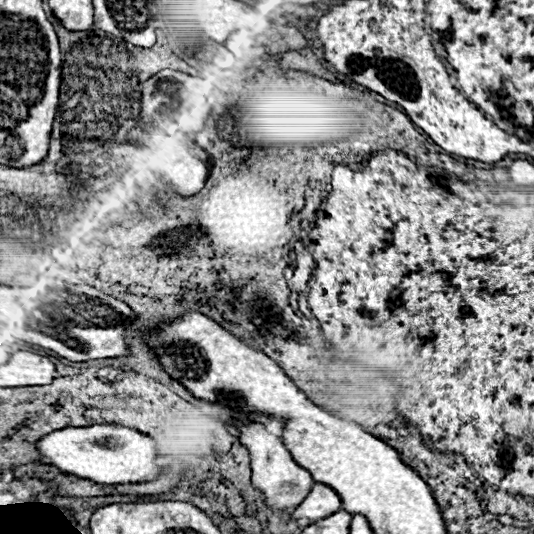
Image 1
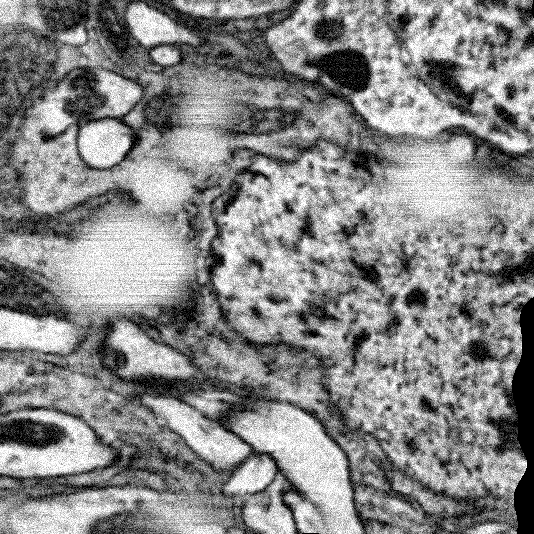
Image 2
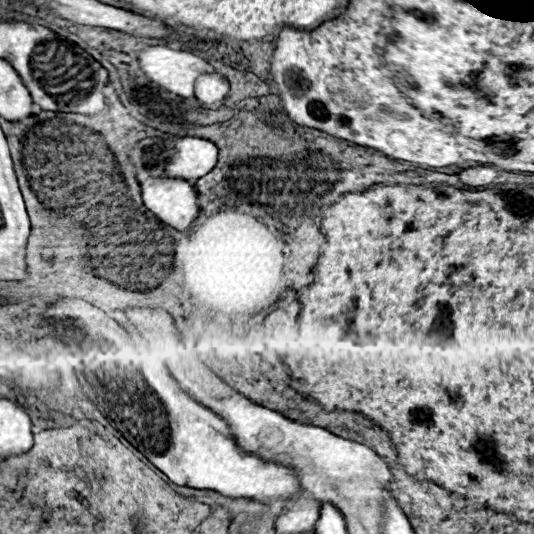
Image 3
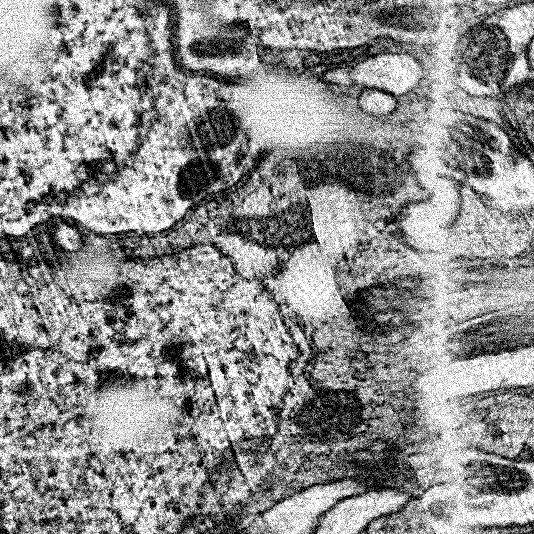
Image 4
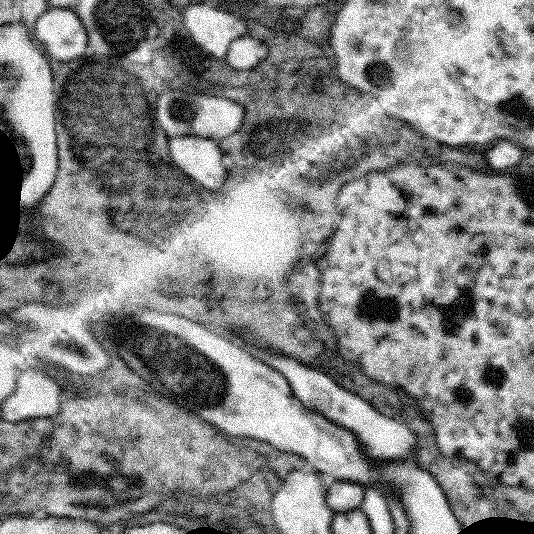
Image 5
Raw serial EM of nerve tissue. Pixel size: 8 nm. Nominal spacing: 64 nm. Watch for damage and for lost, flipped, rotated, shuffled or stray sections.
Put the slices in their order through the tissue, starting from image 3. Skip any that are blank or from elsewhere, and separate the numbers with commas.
3, 5, 1, 2, 4

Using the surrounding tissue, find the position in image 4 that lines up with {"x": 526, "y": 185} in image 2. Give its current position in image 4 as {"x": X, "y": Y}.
{"x": 10, "y": 262}

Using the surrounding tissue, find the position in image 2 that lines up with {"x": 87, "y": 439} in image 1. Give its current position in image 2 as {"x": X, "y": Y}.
{"x": 7, "y": 431}

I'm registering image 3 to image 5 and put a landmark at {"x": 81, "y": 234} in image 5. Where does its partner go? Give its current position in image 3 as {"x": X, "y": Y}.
{"x": 55, "y": 280}

